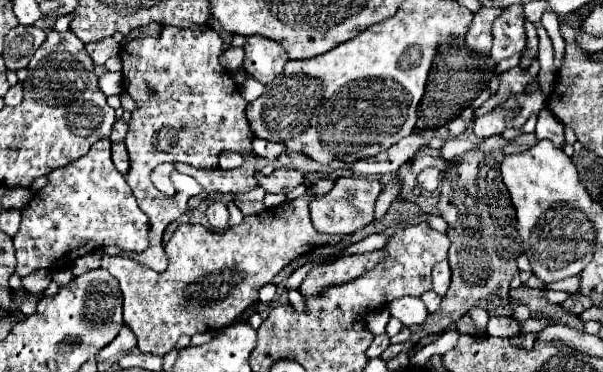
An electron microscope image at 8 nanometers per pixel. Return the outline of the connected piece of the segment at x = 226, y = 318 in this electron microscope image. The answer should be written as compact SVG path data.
M308 192L296 200L284 202L276 208L264 210L256 216L246 216L238 226L226 228L226 232L212 232L212 228L202 224L180 224L170 242L166 244L168 268L164 272L154 272L130 258L122 256L102 256L102 268L106 268L120 282L120 290L124 296L124 322L132 328L138 338L138 348L142 352L154 356L166 356L180 336L194 336L208 330L220 330L228 324L234 324L246 308L258 302L260 286L272 282L272 278L290 264L296 256L322 246L336 244L344 236L324 236L316 232L308 212Z

